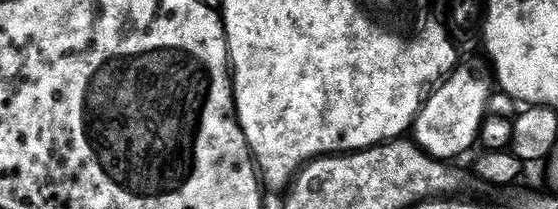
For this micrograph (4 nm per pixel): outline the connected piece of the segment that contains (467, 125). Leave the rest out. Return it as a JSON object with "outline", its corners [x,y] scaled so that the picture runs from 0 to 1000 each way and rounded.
{"outline":[[[821,321],[763,459],[744,584],[744,675],[760,732],[805,780],[810,751],[826,751],[846,694],[857,689],[880,450],[880,388],[871,368]]]}

